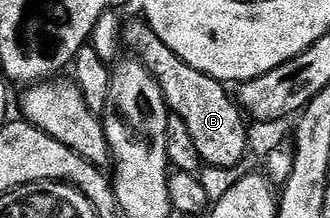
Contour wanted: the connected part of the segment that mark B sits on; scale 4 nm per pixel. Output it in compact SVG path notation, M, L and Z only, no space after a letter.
M146 20L139 22L129 21L122 27L122 45L131 49L138 61L144 62L149 72L157 80L157 84L163 93L163 99L167 102L168 111L174 117L185 120L185 128L189 128L189 136L193 136L193 144L197 148L197 156L201 156L204 167L217 169L233 169L240 165L241 160L247 154L247 126L245 115L239 108L238 101L227 95L228 87L215 78L210 78L205 72L197 72L189 64L182 62L179 57L170 50L165 43L153 32L151 25Z

